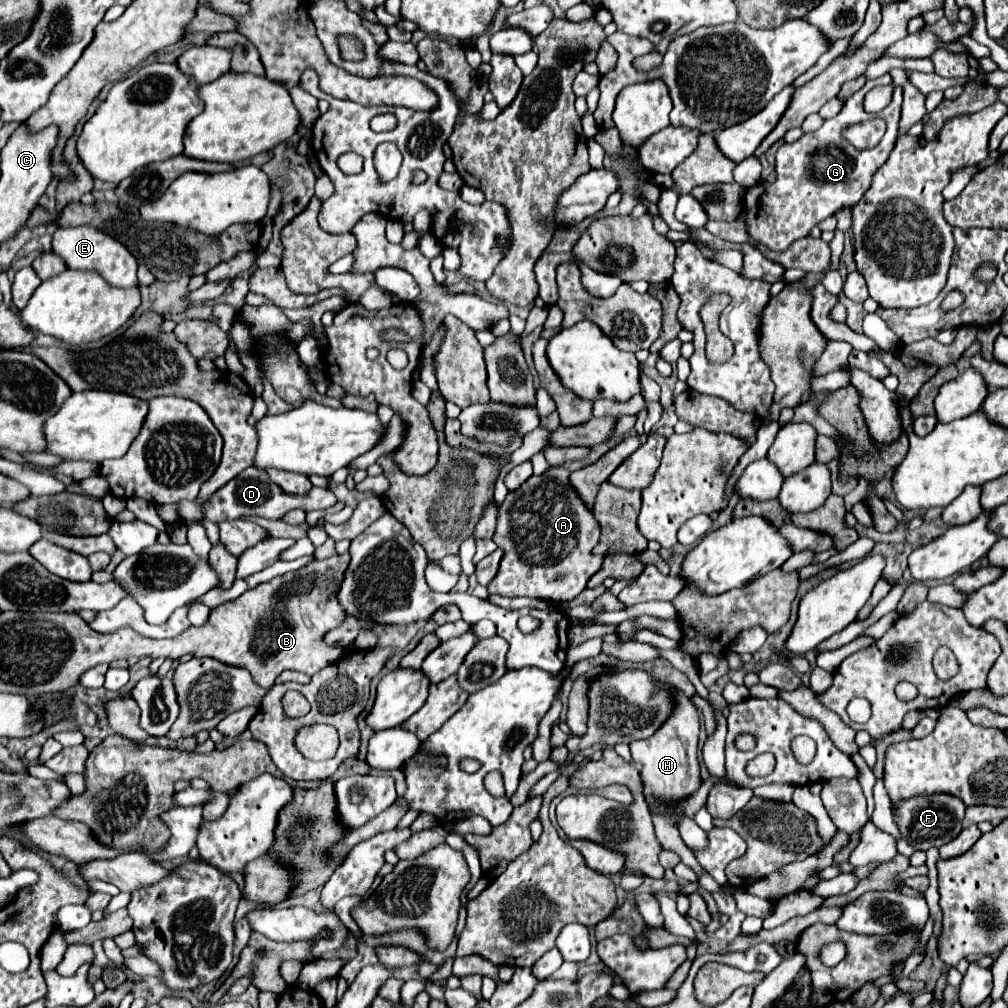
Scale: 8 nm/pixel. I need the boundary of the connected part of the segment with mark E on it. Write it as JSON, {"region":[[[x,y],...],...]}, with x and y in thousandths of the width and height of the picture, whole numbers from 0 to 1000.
{"region":[[[80,223],[80,225],[59,225],[53,231],[53,249],[61,253],[70,267],[80,269],[96,269],[102,273],[102,277],[112,285],[134,285],[136,283],[136,259],[126,249],[124,243],[114,239],[112,235],[104,233],[102,229]]]}

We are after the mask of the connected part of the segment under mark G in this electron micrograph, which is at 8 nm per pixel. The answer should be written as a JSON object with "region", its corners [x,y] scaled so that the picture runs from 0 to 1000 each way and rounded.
{"region":[[[876,74],[872,78],[860,80],[854,90],[844,94],[834,112],[828,114],[826,118],[818,120],[814,128],[809,132],[797,134],[789,142],[779,142],[771,150],[771,180],[769,182],[753,182],[751,184],[751,193],[749,186],[745,186],[739,191],[739,211],[741,211],[741,223],[745,223],[745,233],[753,235],[755,241],[769,249],[781,247],[789,237],[799,235],[813,219],[818,215],[824,215],[828,209],[836,205],[846,205],[852,201],[856,191],[864,184],[866,172],[880,160],[888,138],[890,138],[890,122],[892,122],[892,112],[894,112],[894,100],[896,100],[896,86],[890,86],[886,92],[884,102],[870,112],[870,116],[878,118],[880,122],[880,132],[874,138],[874,142],[866,148],[848,148],[838,136],[836,128],[854,122],[862,118],[862,112],[856,110],[856,96],[862,88],[870,84],[882,84],[884,76]]]}

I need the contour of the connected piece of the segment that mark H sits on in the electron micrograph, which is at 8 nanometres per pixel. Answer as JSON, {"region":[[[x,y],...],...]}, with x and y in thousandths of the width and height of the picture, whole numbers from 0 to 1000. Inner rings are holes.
{"region":[[[672,682],[666,684],[668,705],[664,713],[654,721],[654,727],[648,727],[644,733],[626,735],[626,751],[628,755],[636,755],[636,773],[638,787],[642,797],[654,807],[670,805],[672,811],[678,809],[676,803],[668,803],[668,799],[684,789],[688,789],[693,779],[693,755],[691,755],[691,735],[693,735],[693,709],[688,695]]]}

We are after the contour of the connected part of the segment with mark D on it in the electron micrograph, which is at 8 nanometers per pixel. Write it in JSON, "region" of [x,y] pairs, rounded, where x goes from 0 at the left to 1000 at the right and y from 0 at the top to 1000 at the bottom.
{"region":[[[249,461],[243,467],[239,467],[237,473],[233,473],[233,477],[227,477],[221,485],[217,485],[217,489],[213,489],[213,493],[209,493],[209,497],[205,497],[203,515],[209,515],[213,519],[219,519],[223,515],[237,515],[241,511],[257,511],[257,513],[263,513],[263,515],[279,515],[289,505],[311,507],[311,505],[324,505],[328,501],[332,501],[332,491],[326,485],[311,483],[305,491],[293,493],[293,491],[287,491],[281,485],[277,485],[277,481],[273,481],[271,477],[267,477],[267,473],[261,465],[255,465],[253,461]]]}

